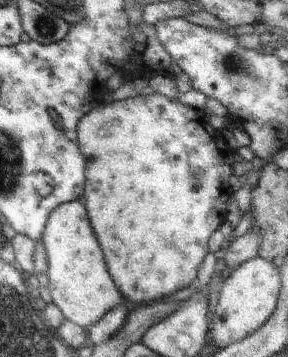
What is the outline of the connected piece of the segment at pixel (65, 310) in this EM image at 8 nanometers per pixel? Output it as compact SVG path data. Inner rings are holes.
M65 202L52 210L41 243L46 249L48 289L54 303L68 321L85 328L96 324L110 310L123 304L123 296L108 274L102 250L92 232L82 202Z

